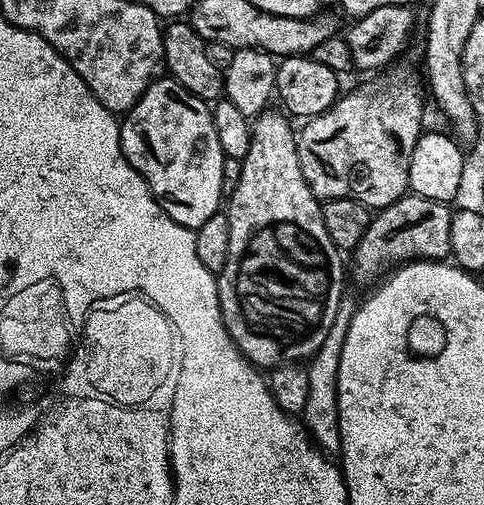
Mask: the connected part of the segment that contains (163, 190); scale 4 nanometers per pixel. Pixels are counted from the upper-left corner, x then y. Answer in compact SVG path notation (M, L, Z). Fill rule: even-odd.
M157 78L127 111L120 123L120 148L129 165L148 182L148 188L160 202L161 209L178 225L189 229L201 227L221 210L222 165L226 156L222 145L218 145L209 104L190 94L176 79Z

